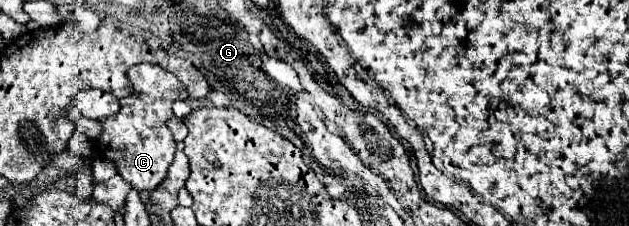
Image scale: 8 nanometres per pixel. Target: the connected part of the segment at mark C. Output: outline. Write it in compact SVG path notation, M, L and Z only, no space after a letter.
M139 63L129 69L129 81L137 95L129 95L121 99L121 111L109 119L103 119L103 135L97 139L97 151L101 157L113 161L117 165L117 173L137 191L153 191L165 177L167 169L173 163L175 143L169 127L165 125L171 117L173 101L187 99L185 87L181 81L151 63Z

